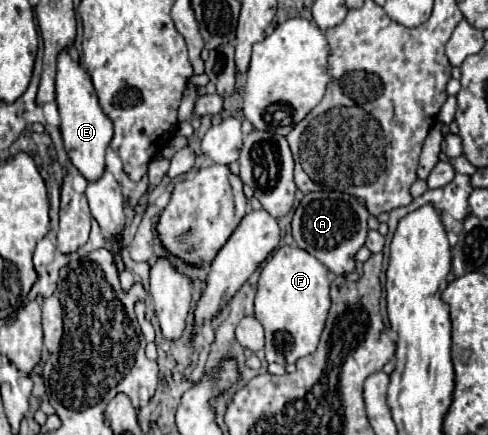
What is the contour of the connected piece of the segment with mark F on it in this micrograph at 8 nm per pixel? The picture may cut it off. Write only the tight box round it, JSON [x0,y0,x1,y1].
[254,246,330,366]

